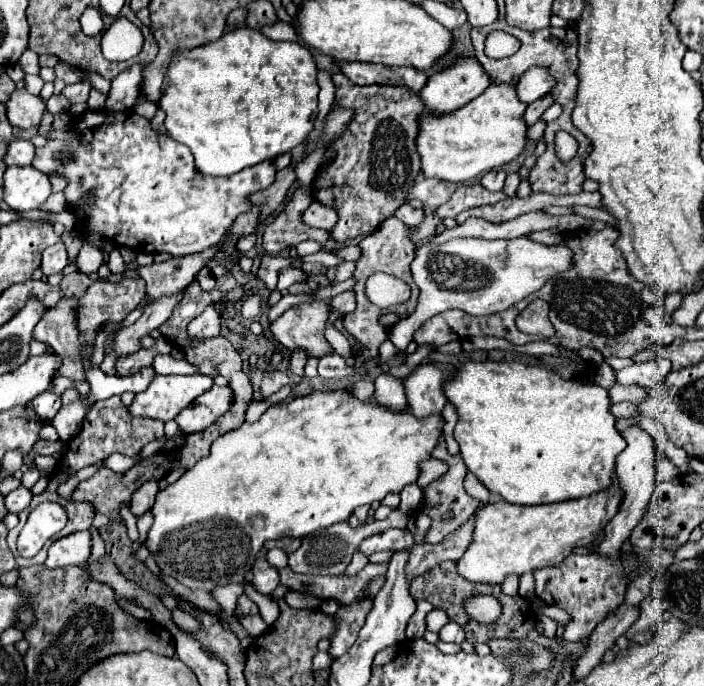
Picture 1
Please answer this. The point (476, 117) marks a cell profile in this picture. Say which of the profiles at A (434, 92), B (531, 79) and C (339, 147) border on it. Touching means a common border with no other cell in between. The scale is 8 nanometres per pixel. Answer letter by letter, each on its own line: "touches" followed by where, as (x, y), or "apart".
A: touches (459, 107)
B: touches (518, 96)
C: touches (416, 142)

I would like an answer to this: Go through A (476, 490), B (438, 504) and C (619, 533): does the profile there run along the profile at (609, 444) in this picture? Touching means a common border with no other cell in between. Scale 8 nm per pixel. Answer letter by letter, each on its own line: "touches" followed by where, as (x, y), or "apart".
A: touches (481, 482)
B: touches (464, 463)
C: touches (619, 453)

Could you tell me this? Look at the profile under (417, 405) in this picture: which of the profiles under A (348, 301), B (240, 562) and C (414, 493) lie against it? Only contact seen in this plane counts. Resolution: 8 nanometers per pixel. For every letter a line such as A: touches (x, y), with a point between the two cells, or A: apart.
A: apart
B: touches (422, 416)
C: apart

